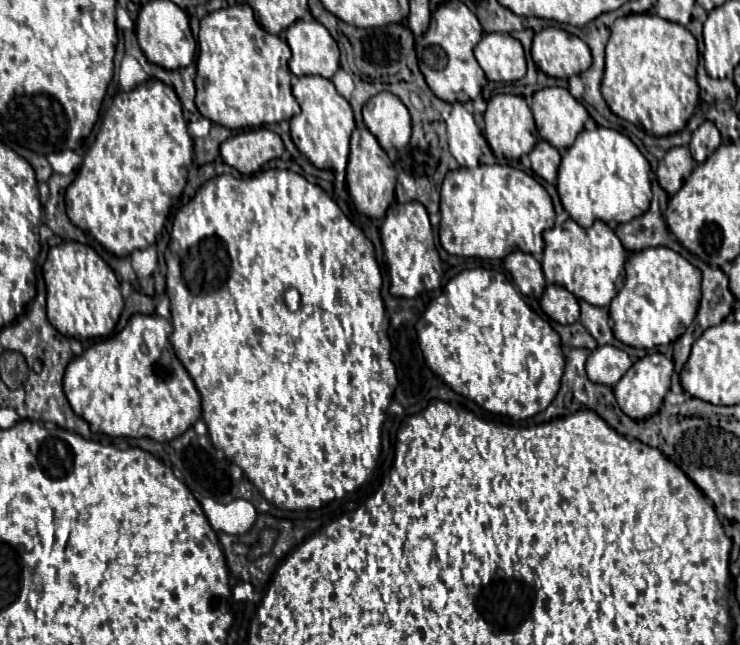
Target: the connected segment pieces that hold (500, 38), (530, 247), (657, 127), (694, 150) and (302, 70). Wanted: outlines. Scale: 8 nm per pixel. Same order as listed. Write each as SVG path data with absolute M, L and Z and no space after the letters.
M485 33L475 47L475 59L489 81L517 81L525 77L523 47L507 33Z
M479 165L475 169L449 171L441 187L441 223L439 241L443 249L457 257L481 257L503 259L507 253L521 249L523 253L543 253L543 231L555 225L556 213L549 193L525 171L509 165Z
M653 13L621 17L611 27L611 37L605 51L605 75L601 83L603 99L617 117L637 127L643 127L653 137L677 133L687 125L699 101L699 85L695 81L697 59L699 59L697 41L683 25L665 21Z
M705 121L693 133L691 143L689 143L689 151L691 151L691 155L693 155L695 161L703 163L719 145L721 145L721 135L719 135L717 127L711 121Z
M295 21L287 29L287 43L293 53L289 59L293 75L321 75L331 79L339 69L337 41L319 21Z

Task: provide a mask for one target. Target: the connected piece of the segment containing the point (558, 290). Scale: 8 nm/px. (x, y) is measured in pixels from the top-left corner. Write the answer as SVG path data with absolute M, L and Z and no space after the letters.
M549 285L541 297L541 309L545 315L561 325L575 323L579 319L579 301L563 287Z

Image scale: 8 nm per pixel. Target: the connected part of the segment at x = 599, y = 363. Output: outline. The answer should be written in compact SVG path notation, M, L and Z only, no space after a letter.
M603 345L597 347L589 359L587 359L587 377L593 383L613 387L623 373L631 367L631 359L625 351L613 347L613 345Z

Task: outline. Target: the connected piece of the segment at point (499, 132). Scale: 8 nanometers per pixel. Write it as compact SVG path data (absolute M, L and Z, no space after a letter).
M495 95L487 103L485 111L485 137L489 141L489 147L493 149L495 157L503 159L519 159L521 155L529 153L535 143L539 141L539 133L533 121L533 115L525 103L523 97L517 95Z

